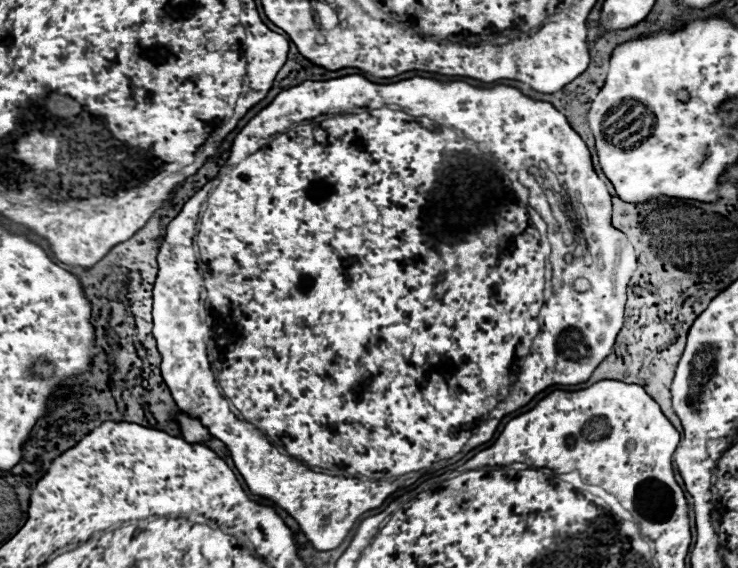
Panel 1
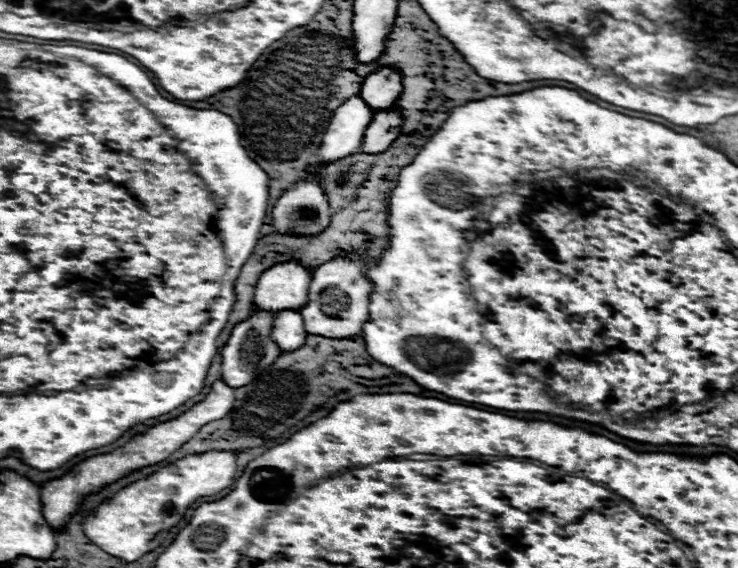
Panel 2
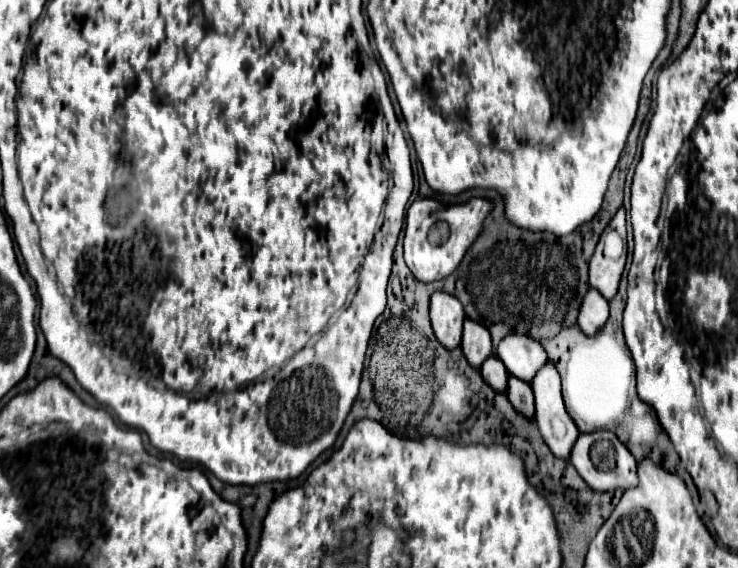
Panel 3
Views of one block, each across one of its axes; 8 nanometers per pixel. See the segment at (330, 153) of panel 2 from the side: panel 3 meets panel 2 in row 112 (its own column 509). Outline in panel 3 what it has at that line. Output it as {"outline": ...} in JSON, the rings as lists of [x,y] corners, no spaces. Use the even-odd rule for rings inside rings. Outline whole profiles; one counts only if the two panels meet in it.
{"outline":[[[516,332],[500,340],[496,354],[504,362],[506,370],[520,380],[532,380],[534,372],[538,372],[538,368],[548,360],[548,354],[538,340]]]}

